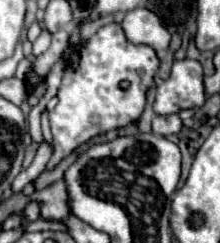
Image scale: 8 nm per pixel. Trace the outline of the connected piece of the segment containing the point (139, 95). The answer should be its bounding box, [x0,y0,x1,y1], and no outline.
[47,22,159,170]

